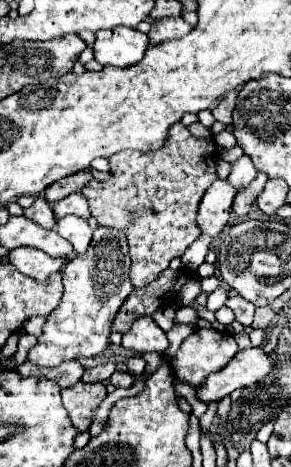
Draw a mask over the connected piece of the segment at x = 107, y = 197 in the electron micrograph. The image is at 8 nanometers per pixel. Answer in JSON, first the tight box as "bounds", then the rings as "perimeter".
{"bounds":[82,124,218,288],"perimeter":[[[174,124],[170,128],[170,138],[166,140],[164,148],[158,152],[118,152],[110,160],[110,178],[100,182],[92,178],[82,186],[82,194],[86,196],[90,204],[92,216],[98,220],[100,226],[110,226],[124,230],[130,246],[130,258],[132,258],[132,286],[134,288],[144,288],[152,280],[160,276],[170,264],[172,258],[180,258],[184,250],[200,236],[198,224],[196,224],[196,214],[198,214],[198,204],[204,196],[204,192],[210,188],[210,184],[218,178],[216,174],[216,164],[218,164],[218,148],[212,138],[198,138],[190,134],[190,130],[184,124]]]}

